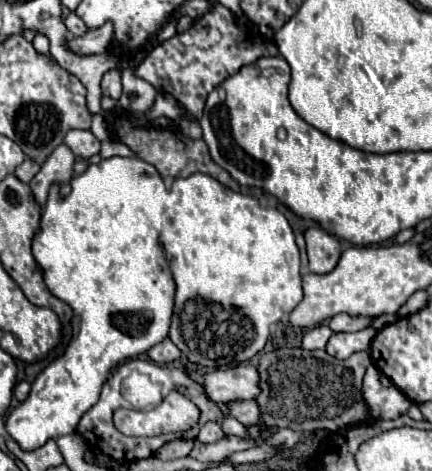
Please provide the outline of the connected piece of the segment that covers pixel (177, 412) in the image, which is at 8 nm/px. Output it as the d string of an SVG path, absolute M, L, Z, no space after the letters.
M173 390L153 410L115 410L113 424L125 436L161 436L191 430L199 422L199 416L201 410L187 396Z

